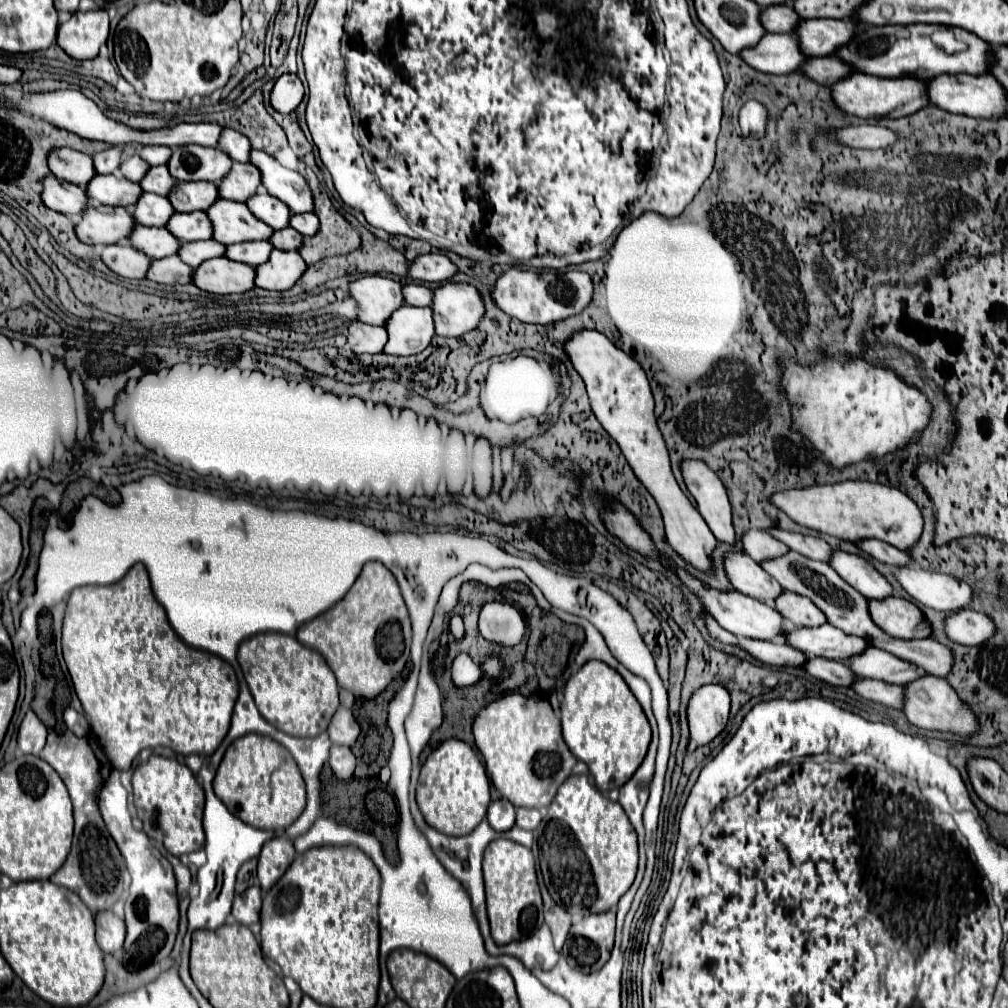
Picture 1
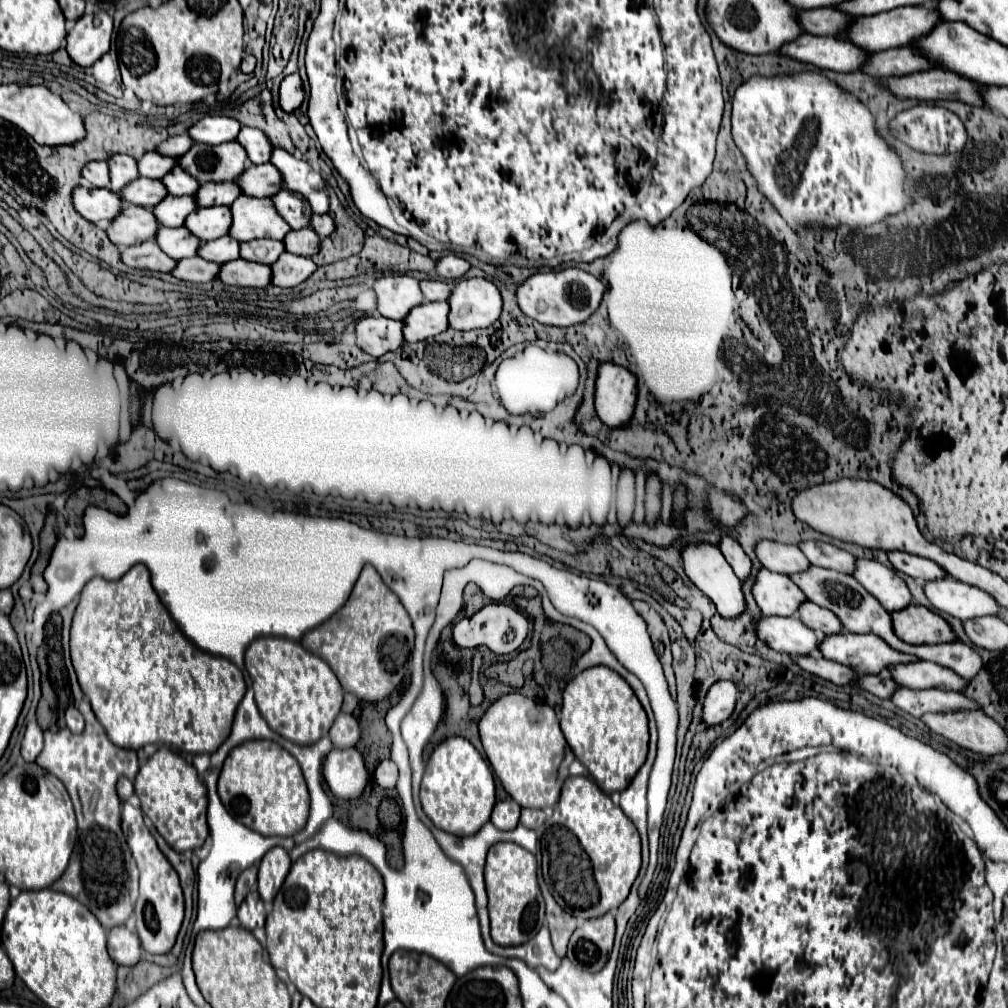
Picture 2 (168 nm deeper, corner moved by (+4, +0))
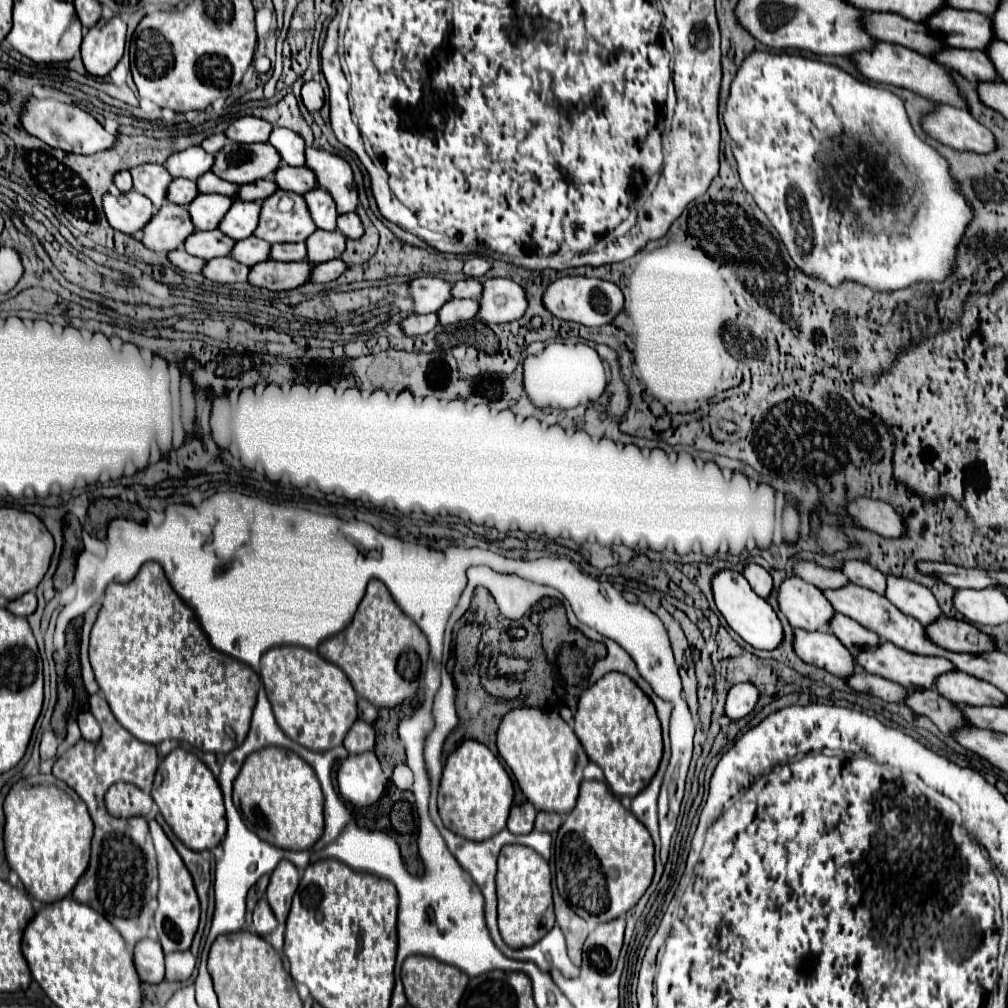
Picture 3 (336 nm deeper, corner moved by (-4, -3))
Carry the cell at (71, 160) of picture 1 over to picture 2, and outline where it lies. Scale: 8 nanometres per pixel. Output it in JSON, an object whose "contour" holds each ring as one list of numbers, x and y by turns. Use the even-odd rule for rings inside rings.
{"contour":[[93,161,87,167,83,167,83,179,93,183,95,187,107,187,109,185,109,171,107,161]]}

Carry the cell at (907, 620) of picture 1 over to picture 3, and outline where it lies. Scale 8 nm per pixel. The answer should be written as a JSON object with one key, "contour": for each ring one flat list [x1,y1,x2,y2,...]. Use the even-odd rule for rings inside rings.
{"contour":[[941,616,937,624,925,626,925,636,933,644,955,652,981,654,987,650,995,650,995,644,987,634,981,634,975,626,963,620,953,620,947,616]]}

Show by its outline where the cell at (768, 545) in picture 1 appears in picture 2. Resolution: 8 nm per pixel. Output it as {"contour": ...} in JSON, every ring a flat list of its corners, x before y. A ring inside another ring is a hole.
{"contour":[[761,541,757,545,755,553,757,553,759,561,763,563,763,567,767,567,769,571,775,571,775,573,793,575,793,573,807,571,811,567,809,559,795,545,783,545,783,543,775,543,775,541]]}

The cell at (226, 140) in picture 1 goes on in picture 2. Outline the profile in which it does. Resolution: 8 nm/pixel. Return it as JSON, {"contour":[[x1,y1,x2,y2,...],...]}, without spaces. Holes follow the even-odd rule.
{"contour":[[243,127,237,141,247,149,247,155,253,163,269,163,271,161,273,145,271,145,267,133,263,133,261,129]]}

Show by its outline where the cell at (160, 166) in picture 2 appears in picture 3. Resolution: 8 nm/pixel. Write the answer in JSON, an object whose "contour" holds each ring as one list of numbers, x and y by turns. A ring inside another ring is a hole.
{"contour":[[201,146,175,152,165,162,167,172,171,172,173,178,187,178,187,180,197,180,201,174,209,172,211,164,213,164,213,156,207,154]]}

